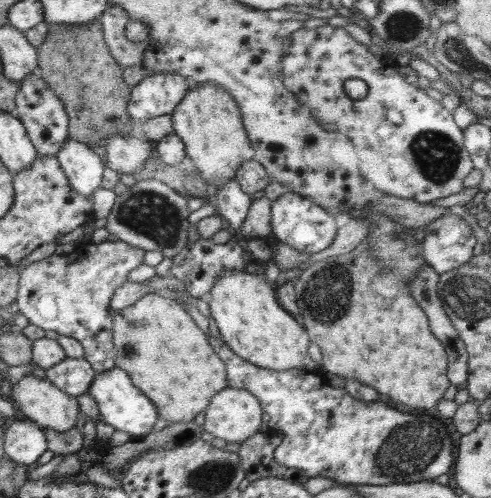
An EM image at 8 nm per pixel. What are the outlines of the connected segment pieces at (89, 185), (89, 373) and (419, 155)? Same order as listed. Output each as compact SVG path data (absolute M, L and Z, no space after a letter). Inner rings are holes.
M69 139L55 157L78 194L91 196L100 188L104 164L86 143Z
M66 357L62 362L45 369L47 379L69 396L84 394L92 384L96 371L84 358Z
M322 23L318 28L302 27L292 34L290 33L287 37L292 40L292 43L289 47L285 48L281 62L283 81L286 88L290 90L291 93L295 94L295 97L299 100L301 105L306 106L311 117L314 117L324 130L331 133L345 134L350 139L354 150L357 152L357 157L359 158L359 173L367 181L372 182L378 190L383 190L386 194L394 195L398 198L412 199L418 203L430 203L438 200L438 198L450 196L450 194L458 194L458 192L463 189L463 180L475 167L469 152L463 145L463 130L454 123L452 117L453 113L442 107L439 100L430 98L430 96L426 95L426 91L404 81L404 78L398 73L400 66L395 62L395 59L392 59L389 55L384 56L382 59L374 57L374 55L368 51L368 47L351 37L344 27L334 27L325 23ZM349 78L359 78L366 82L368 87L366 98L362 98L362 100L352 100L346 96L346 92L344 92L344 83L345 80L348 80Z

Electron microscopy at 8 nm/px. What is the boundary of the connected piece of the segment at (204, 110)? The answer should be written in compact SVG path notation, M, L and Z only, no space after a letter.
M205 82L204 84L196 84L196 86L192 85L192 89L178 103L171 117L173 133L182 139L186 156L191 159L195 168L197 168L197 172L210 188L218 189L218 184L224 184L231 178L235 178L238 167L243 162L250 161L253 158L254 151L250 146L250 139L246 134L240 109L233 96L217 84Z

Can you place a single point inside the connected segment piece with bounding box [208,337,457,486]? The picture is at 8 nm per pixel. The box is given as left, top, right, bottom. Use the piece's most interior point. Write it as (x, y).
(326, 433)

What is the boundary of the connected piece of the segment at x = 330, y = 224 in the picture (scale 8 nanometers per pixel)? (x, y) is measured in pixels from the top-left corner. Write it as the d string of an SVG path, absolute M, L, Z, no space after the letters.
M281 192L273 198L270 223L272 235L278 239L278 242L310 254L326 250L334 242L338 232L336 214L330 215L328 211L324 211L324 208L310 202L307 197L293 192Z

